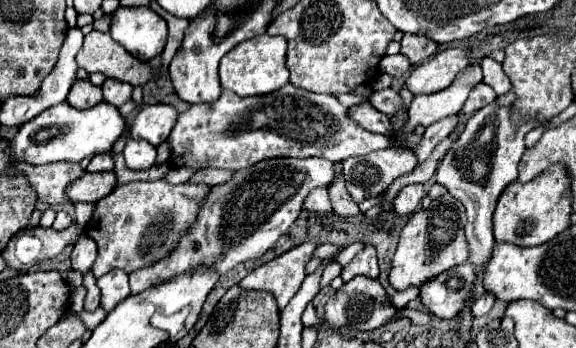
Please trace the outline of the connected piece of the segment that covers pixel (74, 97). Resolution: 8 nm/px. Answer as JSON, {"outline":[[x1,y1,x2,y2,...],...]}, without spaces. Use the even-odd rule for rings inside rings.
{"outline":[[78,79,74,81,66,101,76,109,88,109,102,101,102,89,92,85,88,79]]}

